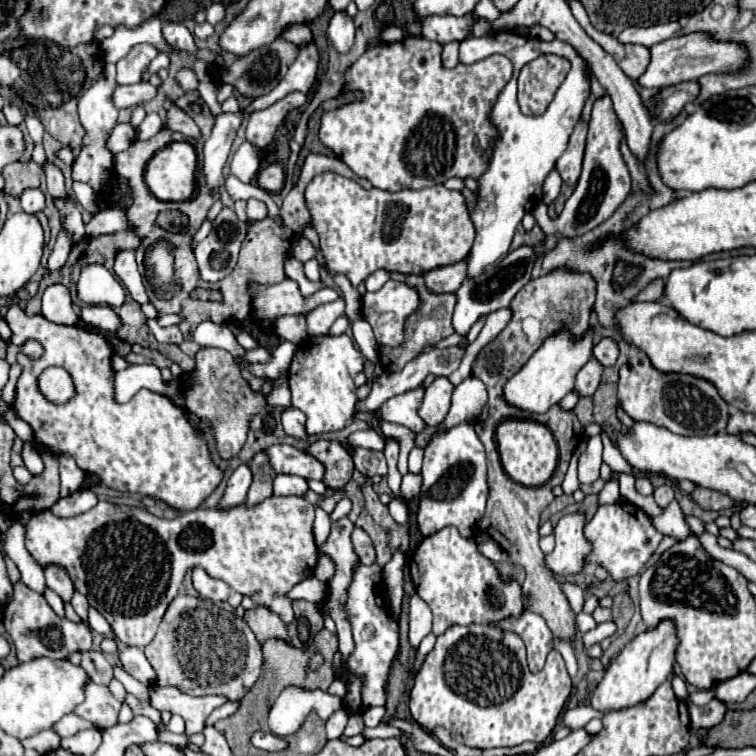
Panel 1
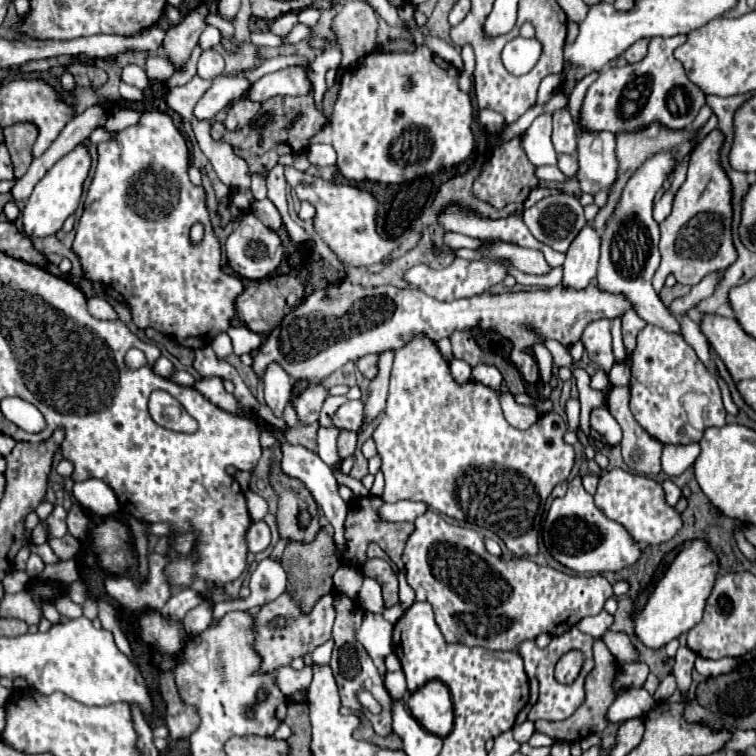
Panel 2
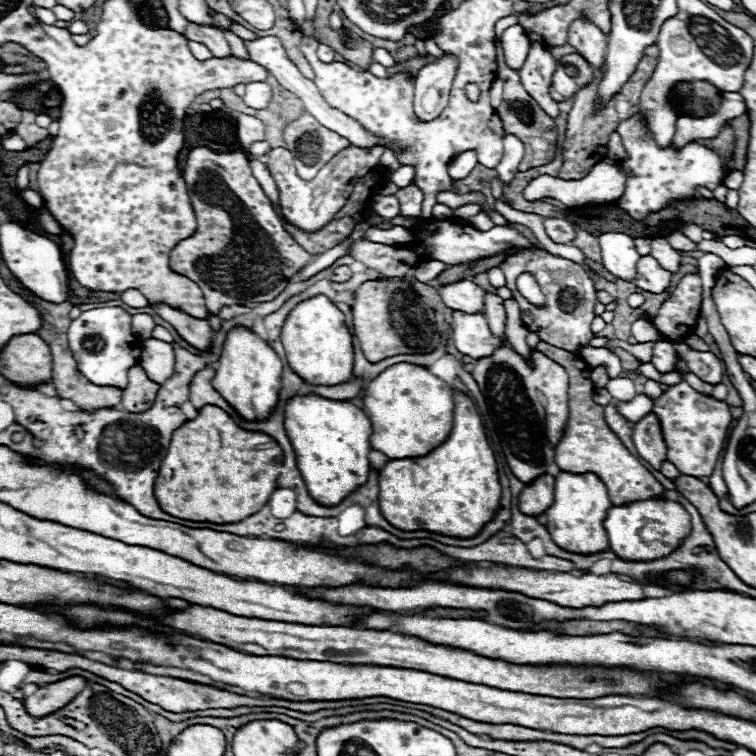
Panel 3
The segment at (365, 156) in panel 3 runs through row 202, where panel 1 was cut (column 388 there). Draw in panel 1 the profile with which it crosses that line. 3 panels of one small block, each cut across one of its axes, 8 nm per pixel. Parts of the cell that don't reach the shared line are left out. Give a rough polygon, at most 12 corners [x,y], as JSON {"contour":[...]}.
{"contour":[[388,280],[362,298],[378,344],[400,346],[418,294]]}

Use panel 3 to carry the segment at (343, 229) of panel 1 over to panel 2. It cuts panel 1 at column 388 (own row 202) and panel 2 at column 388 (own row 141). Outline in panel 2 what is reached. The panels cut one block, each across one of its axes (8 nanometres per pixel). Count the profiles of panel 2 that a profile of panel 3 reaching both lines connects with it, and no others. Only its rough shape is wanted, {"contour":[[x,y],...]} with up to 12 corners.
{"contour":[[286,166],[315,226],[342,262],[380,264],[394,248],[376,232],[378,202]]}

